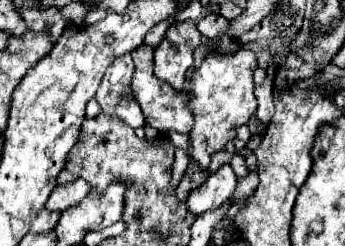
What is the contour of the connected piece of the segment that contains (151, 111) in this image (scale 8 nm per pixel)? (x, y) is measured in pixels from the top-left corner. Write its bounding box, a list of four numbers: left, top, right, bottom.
[132,45,194,133]

